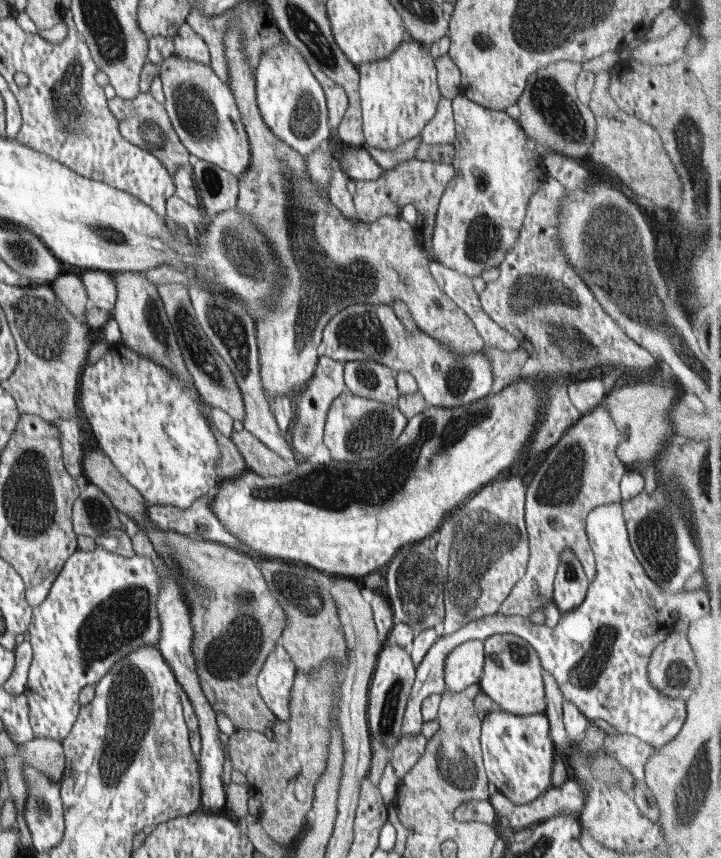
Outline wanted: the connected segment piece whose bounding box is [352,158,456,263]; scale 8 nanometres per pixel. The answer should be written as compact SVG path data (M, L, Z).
M416 158L407 160L402 164L399 164L396 168L385 170L380 178L376 180L354 180L356 183L356 192L352 195L352 201L354 201L354 209L358 214L358 218L362 222L373 223L377 221L382 215L399 216L402 208L413 207L418 211L417 223L414 224L415 235L417 243L423 250L424 256L431 263L436 261L432 257L431 244L435 225L435 214L437 213L440 199L443 192L446 190L448 183L452 180L452 177L456 174L454 165L447 163L433 162L433 161L421 161Z

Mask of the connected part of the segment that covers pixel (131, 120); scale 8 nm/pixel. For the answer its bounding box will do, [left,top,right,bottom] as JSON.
[108,93,193,176]

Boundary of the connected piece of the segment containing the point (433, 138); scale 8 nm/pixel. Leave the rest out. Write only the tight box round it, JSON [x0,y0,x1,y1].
[421,96,456,144]

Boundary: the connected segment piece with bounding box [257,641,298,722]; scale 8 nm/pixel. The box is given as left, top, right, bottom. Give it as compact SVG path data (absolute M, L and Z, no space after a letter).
M280 641L266 657L257 676L257 687L274 716L288 722L289 698L297 668Z

